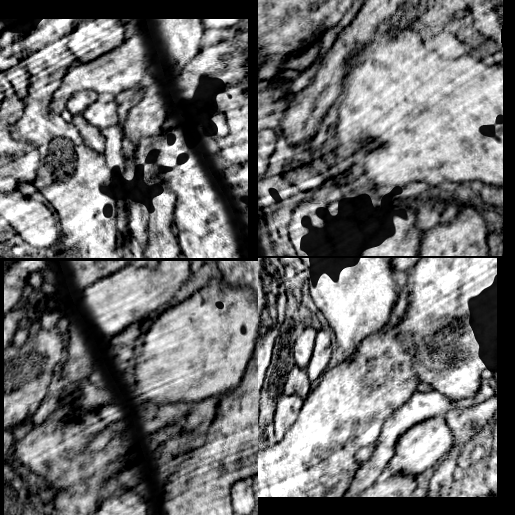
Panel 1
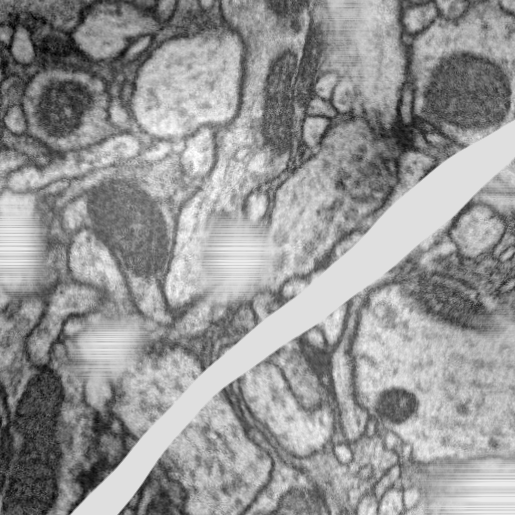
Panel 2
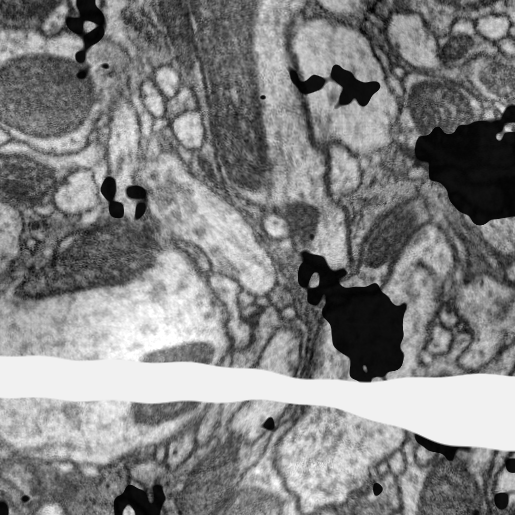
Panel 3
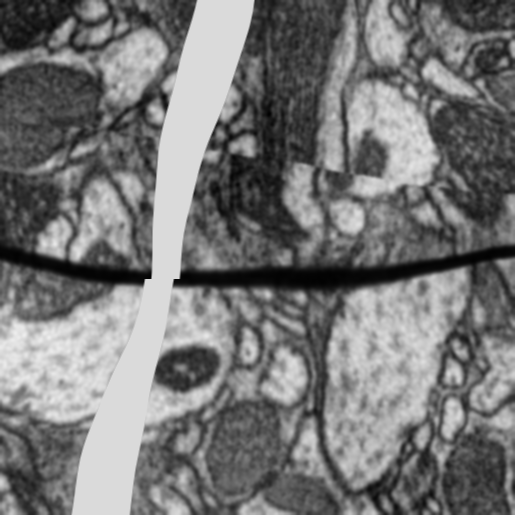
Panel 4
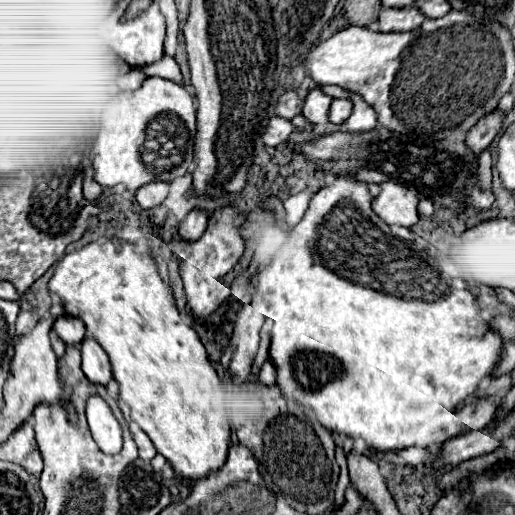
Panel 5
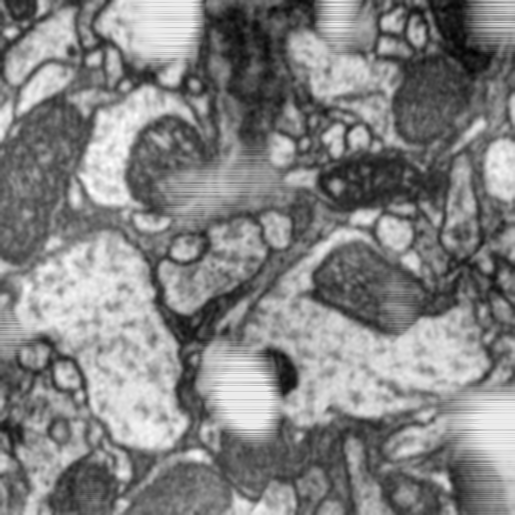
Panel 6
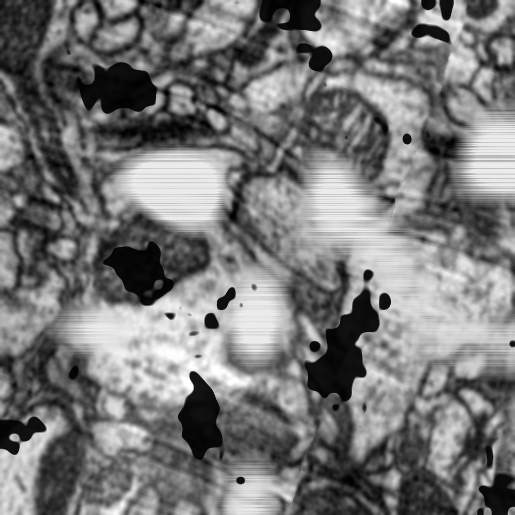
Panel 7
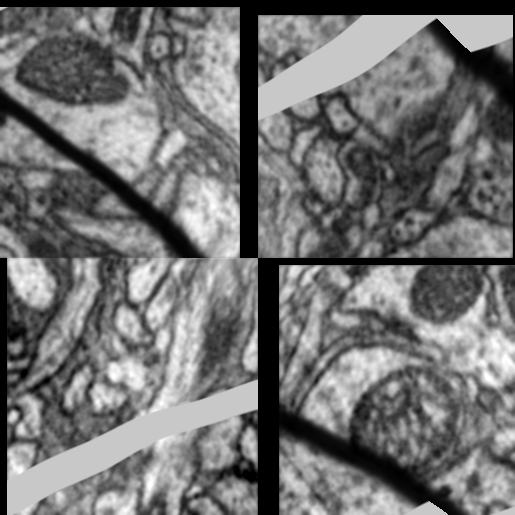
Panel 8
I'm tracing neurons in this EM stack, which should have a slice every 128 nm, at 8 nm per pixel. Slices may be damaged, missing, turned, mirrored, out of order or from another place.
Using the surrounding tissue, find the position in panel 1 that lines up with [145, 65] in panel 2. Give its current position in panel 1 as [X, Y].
[143, 340]

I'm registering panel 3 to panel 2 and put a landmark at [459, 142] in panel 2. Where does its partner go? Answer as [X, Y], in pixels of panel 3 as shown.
[52, 144]

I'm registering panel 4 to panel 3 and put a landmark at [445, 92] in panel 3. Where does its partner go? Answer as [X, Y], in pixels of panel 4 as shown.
[467, 113]

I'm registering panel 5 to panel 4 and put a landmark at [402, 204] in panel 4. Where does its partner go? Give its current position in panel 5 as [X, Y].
[113, 189]

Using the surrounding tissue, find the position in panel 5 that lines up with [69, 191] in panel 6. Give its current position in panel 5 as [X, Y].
[75, 179]

